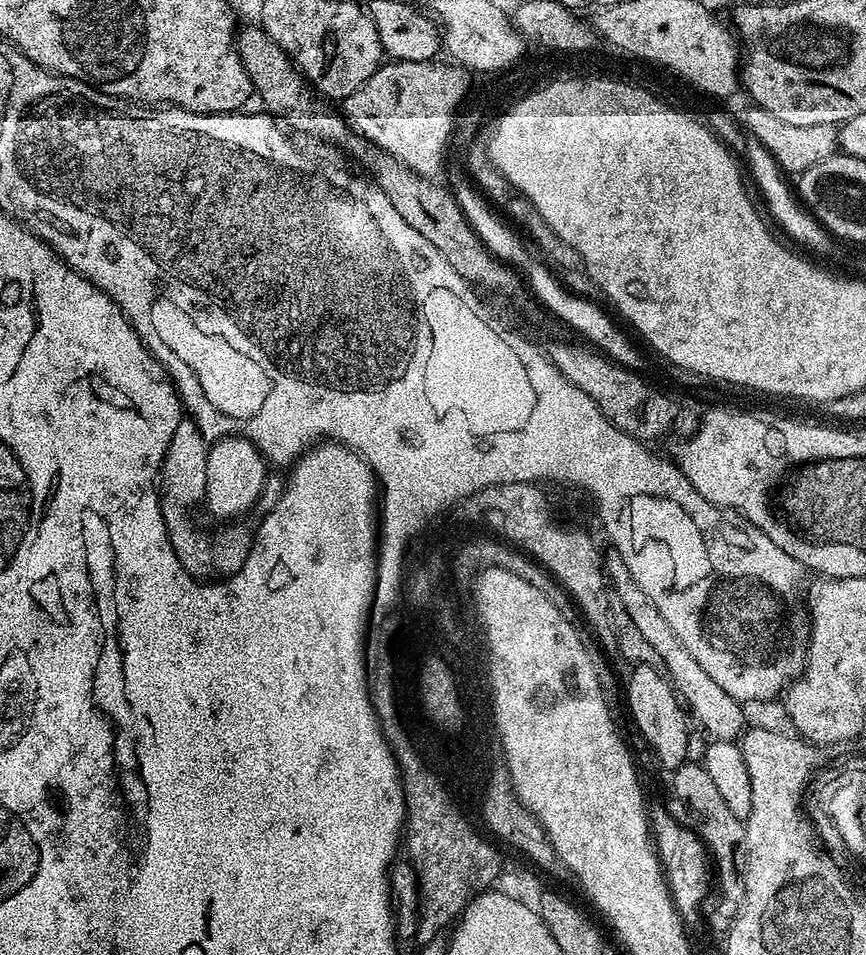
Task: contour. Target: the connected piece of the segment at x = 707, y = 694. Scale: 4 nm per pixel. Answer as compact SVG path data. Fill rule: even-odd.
M605 551L602 563L607 583L614 593L614 599L622 602L622 610L626 610L626 614L630 614L634 626L646 637L646 642L650 642L650 646L654 646L663 671L672 687L676 689L677 696L681 701L686 702L691 719L695 723L697 720L709 732L712 740L736 740L746 728L744 712L740 709L743 708L741 701L726 694L726 690L722 690L722 686L718 686L718 682L714 682L714 678L710 678L710 674L706 674L706 670L702 670L702 666L698 666L694 654L690 654L690 650L686 650L686 646L682 646L682 642L678 642L678 634L674 634L674 630L670 630L670 622L666 622L666 618L662 618L662 614L658 614L658 606L654 606L654 602L650 602L650 598L646 598L646 590L642 590L642 586L638 586L638 582L634 582L630 570L626 570L626 562L622 562L619 552Z

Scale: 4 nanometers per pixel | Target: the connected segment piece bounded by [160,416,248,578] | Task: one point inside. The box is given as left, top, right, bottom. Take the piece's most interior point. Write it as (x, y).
(184, 471)

